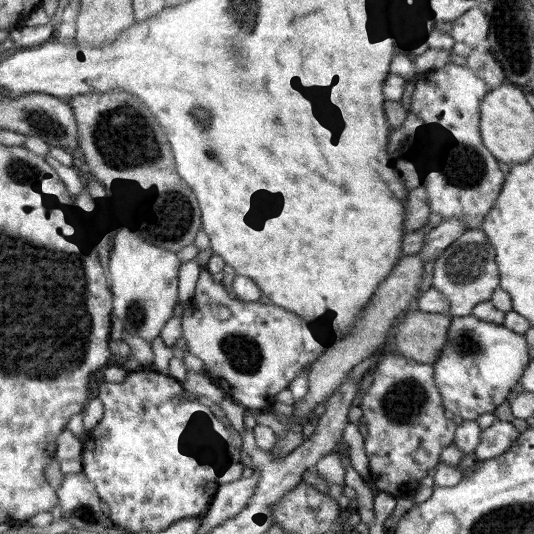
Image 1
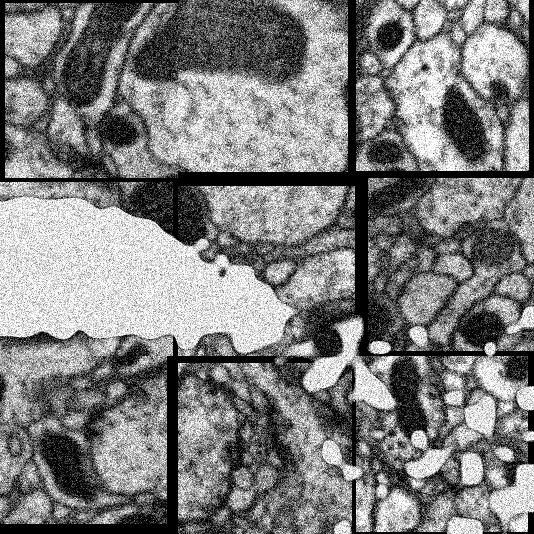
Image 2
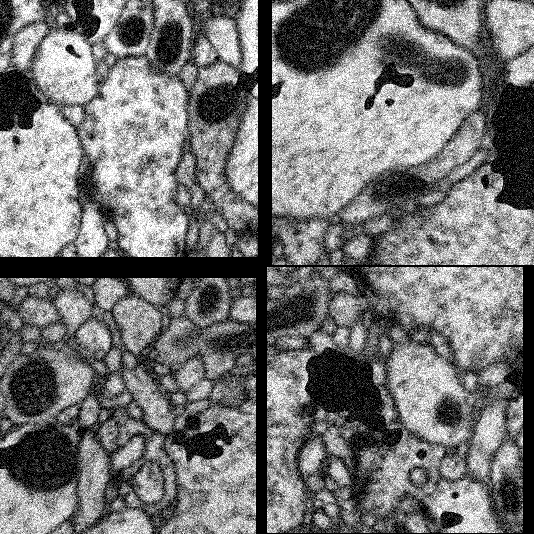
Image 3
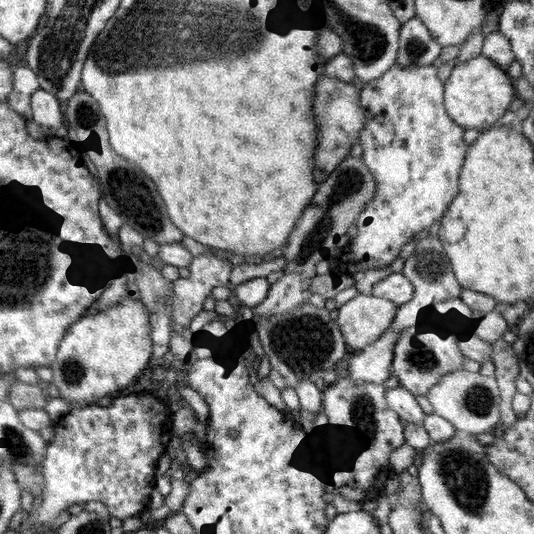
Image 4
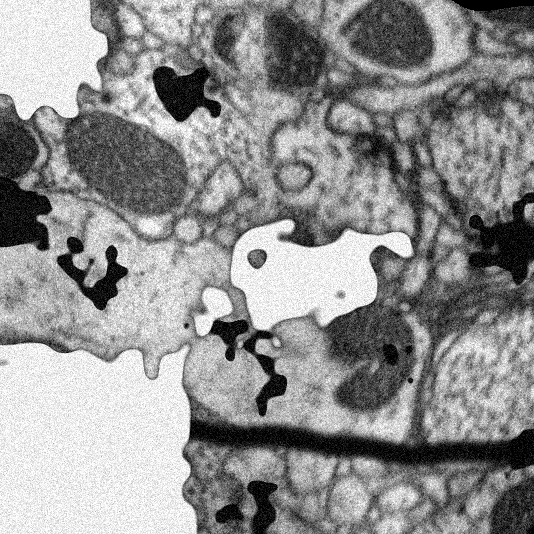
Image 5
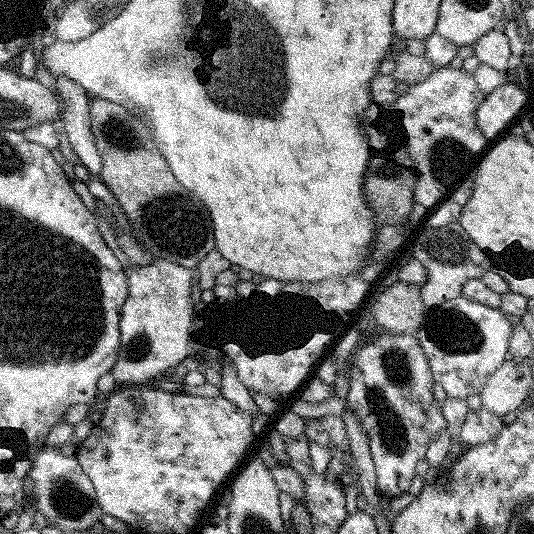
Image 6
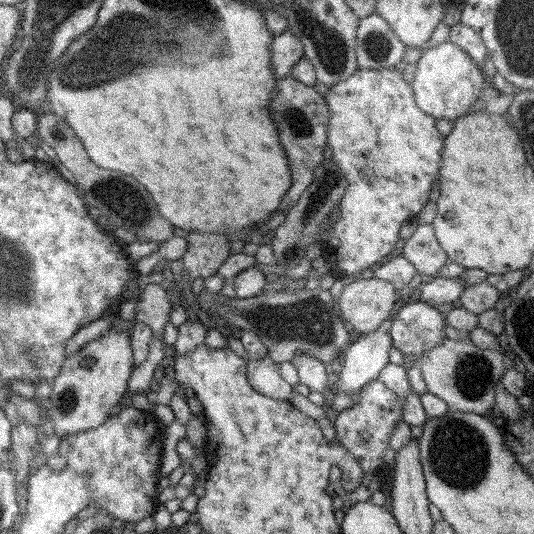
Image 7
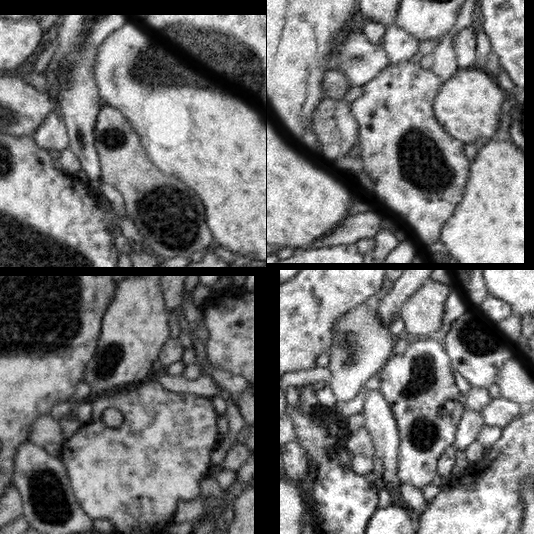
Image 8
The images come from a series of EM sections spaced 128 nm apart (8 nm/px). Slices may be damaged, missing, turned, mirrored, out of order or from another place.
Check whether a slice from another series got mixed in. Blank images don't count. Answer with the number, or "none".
5

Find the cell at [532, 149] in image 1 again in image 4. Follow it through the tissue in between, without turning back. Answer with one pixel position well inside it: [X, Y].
[478, 94]

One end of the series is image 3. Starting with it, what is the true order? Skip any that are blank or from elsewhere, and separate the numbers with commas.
3, 7, 4, 2, 8, 6, 1

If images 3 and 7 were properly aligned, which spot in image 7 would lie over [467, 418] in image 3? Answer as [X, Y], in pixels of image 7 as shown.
[41, 420]

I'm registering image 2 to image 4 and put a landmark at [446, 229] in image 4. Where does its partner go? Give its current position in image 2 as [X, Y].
[507, 212]

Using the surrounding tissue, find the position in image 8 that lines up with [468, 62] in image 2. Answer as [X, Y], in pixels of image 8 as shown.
[434, 100]

